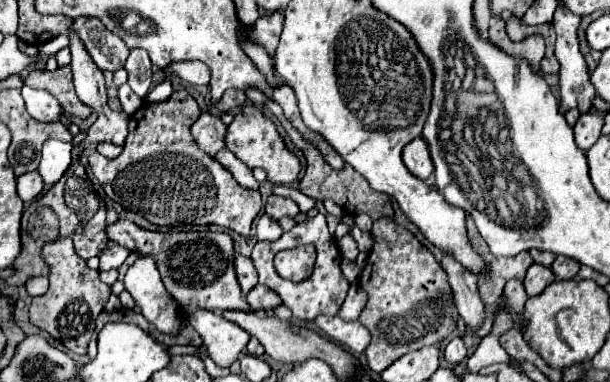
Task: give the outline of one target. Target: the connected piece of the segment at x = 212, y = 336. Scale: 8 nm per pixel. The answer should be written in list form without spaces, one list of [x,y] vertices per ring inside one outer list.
[[[196,308],[188,316],[190,326],[200,334],[202,344],[208,356],[218,366],[230,366],[238,360],[238,354],[246,348],[250,336],[242,328],[236,328],[232,322],[224,320],[222,314],[210,312],[204,308]]]

